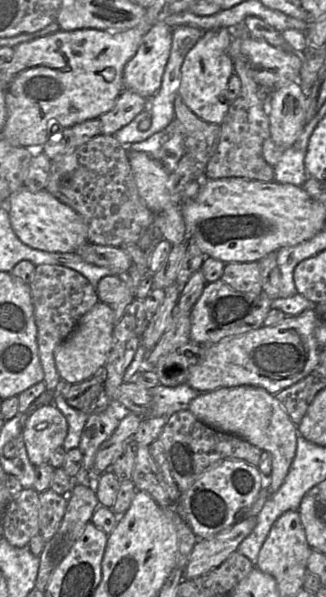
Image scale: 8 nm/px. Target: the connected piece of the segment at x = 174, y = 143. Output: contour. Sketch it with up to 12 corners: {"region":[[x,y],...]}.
{"region":[[175,118],[148,139],[129,145],[175,171],[184,128]]}

